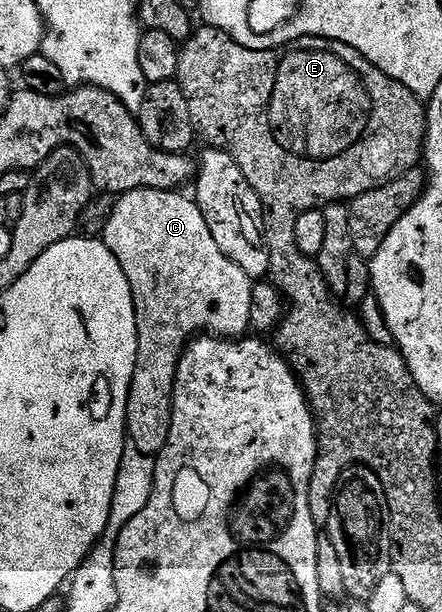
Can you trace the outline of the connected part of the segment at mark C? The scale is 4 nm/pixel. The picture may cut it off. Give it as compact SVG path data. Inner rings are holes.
M141 187L138 191L124 192L113 204L103 242L119 261L123 273L127 273L137 314L137 368L127 401L127 435L132 447L139 449L139 453L156 457L169 438L173 390L181 354L191 340L202 333L208 332L210 336L222 339L235 339L250 330L254 280L243 273L235 261L228 259L219 245L215 245L215 237L211 237L211 229L203 213L190 196L188 199L181 191L156 191Z

